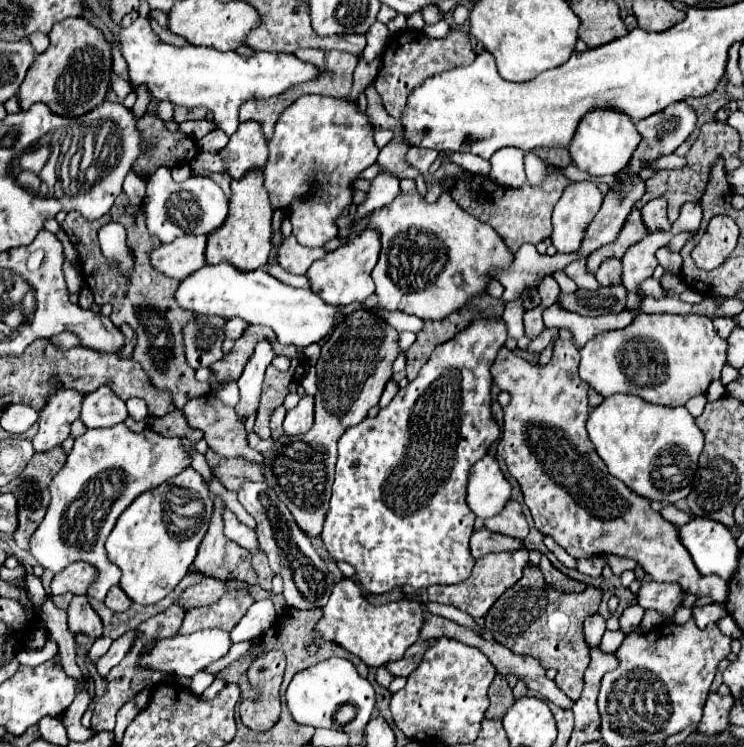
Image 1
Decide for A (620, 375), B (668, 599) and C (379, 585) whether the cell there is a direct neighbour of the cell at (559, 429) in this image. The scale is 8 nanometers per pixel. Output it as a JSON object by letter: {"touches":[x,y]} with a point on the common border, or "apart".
{"A":{"touches":[578,370]},"B":{"touches":[670,581]},"C":{"touches":[493,363]}}

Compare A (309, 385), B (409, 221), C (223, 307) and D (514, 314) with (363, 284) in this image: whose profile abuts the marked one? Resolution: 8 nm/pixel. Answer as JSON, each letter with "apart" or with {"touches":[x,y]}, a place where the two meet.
{"A":"apart","B":{"touches":[378,256]},"C":{"touches":[322,298]},"D":"apart"}

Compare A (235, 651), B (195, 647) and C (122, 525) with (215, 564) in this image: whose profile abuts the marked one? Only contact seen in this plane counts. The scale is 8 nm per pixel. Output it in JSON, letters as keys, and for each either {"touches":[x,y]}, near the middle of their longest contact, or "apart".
{"A":"apart","B":"apart","C":{"touches":[196,552]}}

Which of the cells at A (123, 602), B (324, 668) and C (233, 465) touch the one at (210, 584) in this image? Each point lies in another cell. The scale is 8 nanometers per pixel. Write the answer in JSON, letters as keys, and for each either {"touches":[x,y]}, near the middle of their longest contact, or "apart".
{"A":"apart","B":"apart","C":"apart"}

